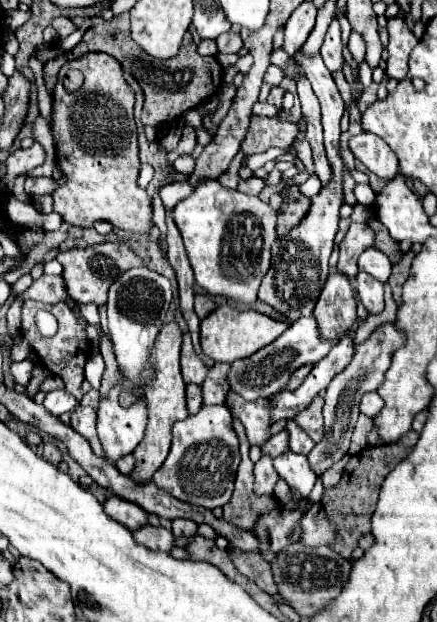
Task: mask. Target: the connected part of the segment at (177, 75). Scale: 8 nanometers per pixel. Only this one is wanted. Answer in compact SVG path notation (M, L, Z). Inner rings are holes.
M123 13L107 23L101 23L93 29L87 29L87 33L83 35L81 43L75 45L71 51L51 59L49 63L45 63L45 85L47 91L51 93L51 89L57 83L57 73L61 69L63 63L81 57L85 53L91 51L101 51L107 53L111 57L115 57L121 67L125 71L129 71L141 85L143 93L145 93L145 105L143 105L143 115L141 121L143 125L153 125L153 127L171 127L173 123L179 121L179 117L183 115L183 111L201 105L205 99L217 95L219 85L221 85L221 65L215 57L201 57L197 53L197 47L191 39L191 35L187 33L183 43L181 43L181 51L177 57L169 59L169 61L161 61L161 59L149 59L149 55L145 55L135 43L133 39L129 39L129 13ZM91 33L97 35L97 43L99 49L91 49Z

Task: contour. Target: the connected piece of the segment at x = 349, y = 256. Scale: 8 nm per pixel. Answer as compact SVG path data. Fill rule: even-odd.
M351 223L345 239L339 243L339 263L337 271L347 275L349 279L355 279L357 275L357 259L359 255L373 245L375 233L369 225L363 223Z

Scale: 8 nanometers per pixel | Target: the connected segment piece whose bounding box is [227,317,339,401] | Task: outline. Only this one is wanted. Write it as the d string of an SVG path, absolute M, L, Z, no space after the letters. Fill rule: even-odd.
M301 317L279 339L275 339L267 347L259 349L251 357L235 359L231 363L231 369L229 369L229 375L227 375L229 391L241 395L245 401L255 401L255 399L271 397L277 391L281 391L281 389L287 387L289 377L291 377L291 373L295 369L299 369L299 367L303 367L307 363L317 363L337 343L339 343L339 339L333 339L333 341L321 339L317 323L315 323L313 317Z

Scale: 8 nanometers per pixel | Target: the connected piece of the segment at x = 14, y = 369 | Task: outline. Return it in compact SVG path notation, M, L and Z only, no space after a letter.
M25 359L21 363L11 363L11 373L15 377L15 383L19 385L27 385L29 377L31 377L31 369L35 367L37 359Z

